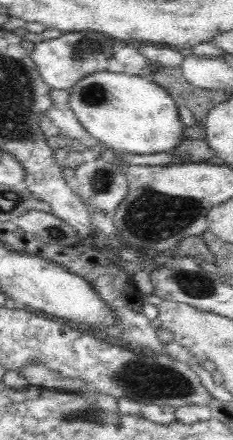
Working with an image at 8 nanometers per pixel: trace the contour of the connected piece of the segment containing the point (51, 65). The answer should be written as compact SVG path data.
M86 30L80 33L65 33L56 39L44 40L35 44L32 59L40 71L42 80L52 90L72 91L76 83L79 83L84 77L97 72L108 72L109 60L112 59L116 50L112 39Z

